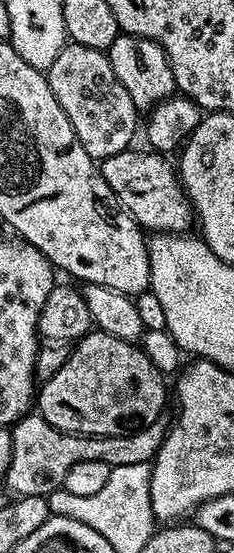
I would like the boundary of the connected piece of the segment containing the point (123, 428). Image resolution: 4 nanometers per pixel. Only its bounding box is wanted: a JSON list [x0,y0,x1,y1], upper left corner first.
[36,329,166,436]

